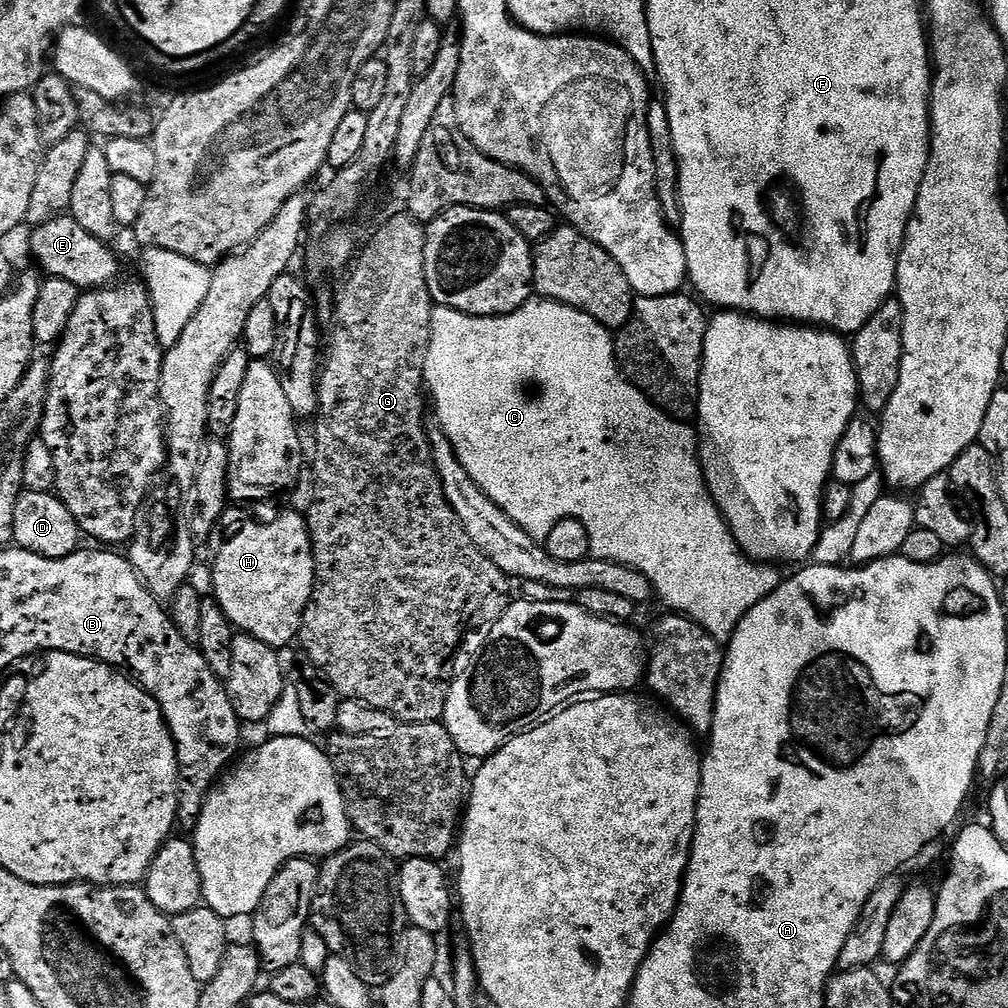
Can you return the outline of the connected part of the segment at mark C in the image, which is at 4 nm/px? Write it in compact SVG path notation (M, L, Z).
M533 298L527 300L516 312L505 316L471 316L453 308L433 307L430 346L424 363L424 383L427 395L436 403L436 416L440 428L450 438L462 466L470 473L470 478L482 486L482 490L499 506L506 510L508 517L530 538L541 542L547 540L550 530L563 520L580 520L592 543L591 555L598 560L613 560L622 566L630 566L646 574L655 595L665 604L665 609L681 616L689 616L695 624L703 626L714 639L721 642L731 640L738 622L751 608L758 606L762 598L769 596L780 585L781 569L767 562L757 563L741 552L736 544L728 523L718 510L716 501L708 491L704 481L704 471L700 465L698 432L691 423L675 420L665 414L658 405L652 403L643 392L625 378L616 362L614 336L594 318L584 312L560 304L557 300Z

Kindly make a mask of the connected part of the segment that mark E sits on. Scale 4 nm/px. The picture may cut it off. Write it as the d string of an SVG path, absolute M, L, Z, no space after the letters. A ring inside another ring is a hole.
M70 214L54 218L45 224L37 224L32 231L32 256L40 263L39 271L48 278L70 282L81 290L102 288L117 283L120 264L109 245L94 238L90 230L82 230Z

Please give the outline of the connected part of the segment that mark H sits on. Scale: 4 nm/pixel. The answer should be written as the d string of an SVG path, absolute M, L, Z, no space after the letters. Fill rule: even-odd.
M284 512L277 520L272 520L269 524L248 524L245 528L240 528L224 545L220 548L220 553L216 556L216 561L212 564L212 588L214 598L222 606L222 610L226 614L226 618L231 622L233 629L237 633L253 636L258 638L258 642L266 642L266 646L274 649L280 649L291 645L293 641L299 637L300 623L304 617L306 606L312 597L312 591L316 585L316 563L314 562L314 554L312 553L312 539L308 533L308 521L303 515L300 516L296 512Z

